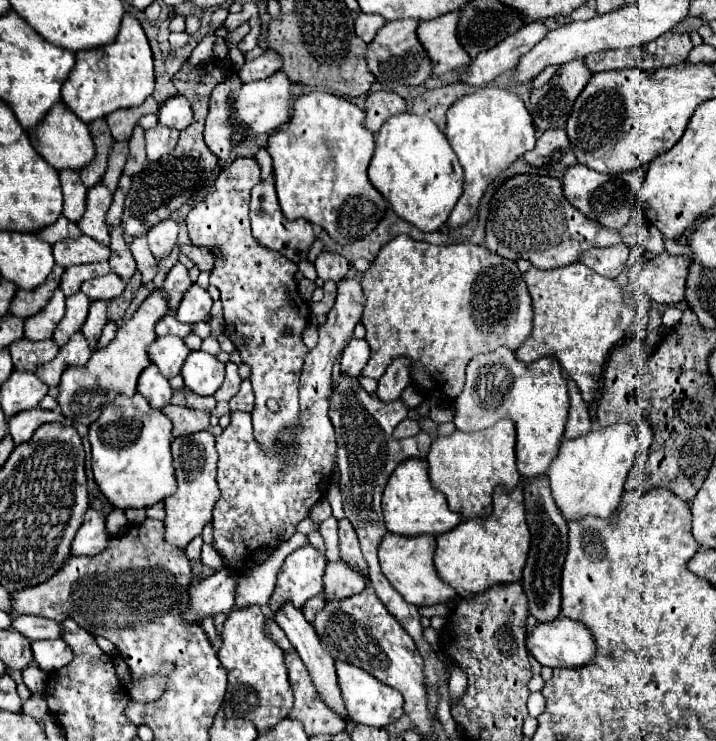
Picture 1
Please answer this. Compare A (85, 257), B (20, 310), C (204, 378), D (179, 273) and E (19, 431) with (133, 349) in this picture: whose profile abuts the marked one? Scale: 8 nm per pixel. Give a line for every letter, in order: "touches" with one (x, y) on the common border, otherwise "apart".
A: apart
B: apart
C: apart
D: touches (165, 298)
E: touches (63, 416)

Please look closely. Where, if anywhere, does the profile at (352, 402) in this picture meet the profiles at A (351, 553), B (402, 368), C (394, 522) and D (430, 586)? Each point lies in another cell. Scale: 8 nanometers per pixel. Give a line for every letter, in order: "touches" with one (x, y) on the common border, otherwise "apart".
A: touches (359, 545)
B: touches (388, 402)
C: touches (385, 486)
D: touches (387, 578)

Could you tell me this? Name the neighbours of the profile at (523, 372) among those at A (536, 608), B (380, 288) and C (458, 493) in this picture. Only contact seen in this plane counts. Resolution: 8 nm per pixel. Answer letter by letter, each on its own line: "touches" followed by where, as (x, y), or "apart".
A: touches (535, 476)
B: touches (472, 359)
C: touches (515, 438)

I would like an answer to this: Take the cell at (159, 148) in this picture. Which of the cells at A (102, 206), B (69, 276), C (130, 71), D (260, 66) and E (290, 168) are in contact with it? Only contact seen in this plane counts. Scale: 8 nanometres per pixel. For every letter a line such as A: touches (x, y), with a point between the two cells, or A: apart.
A: apart
B: apart
C: apart
D: apart
E: apart

